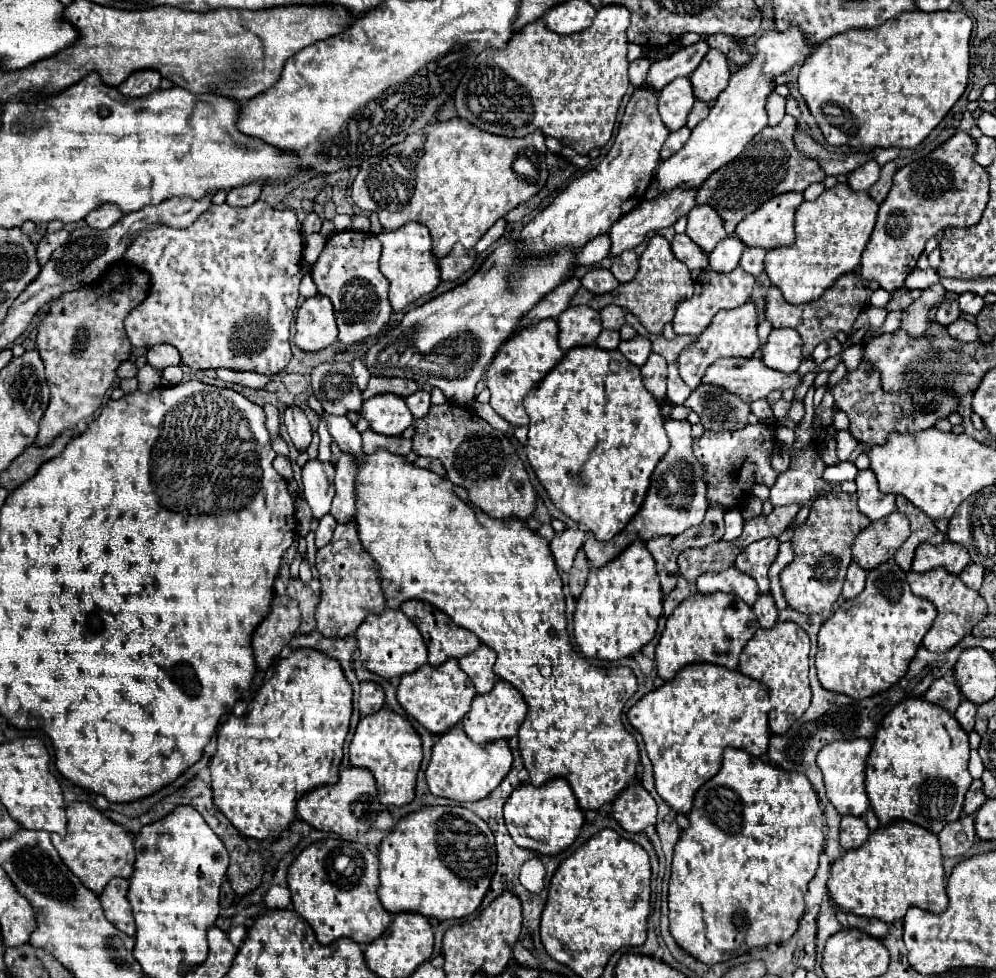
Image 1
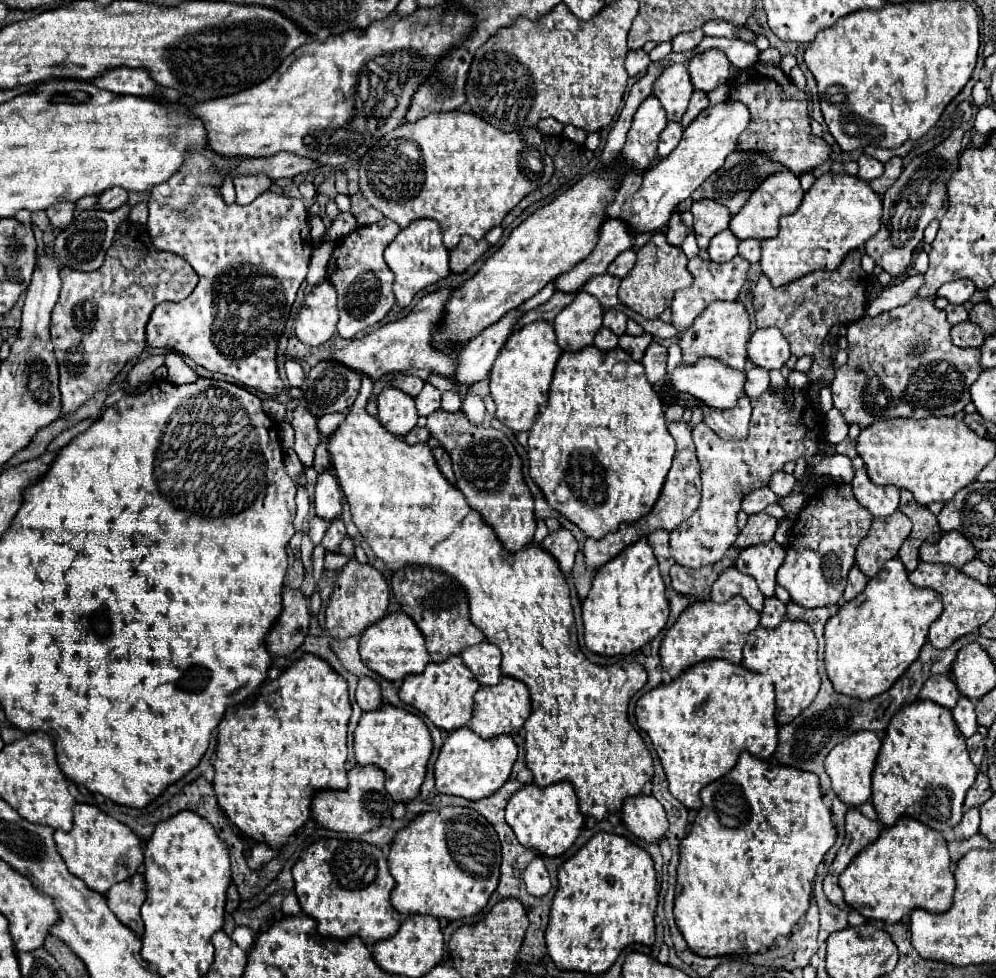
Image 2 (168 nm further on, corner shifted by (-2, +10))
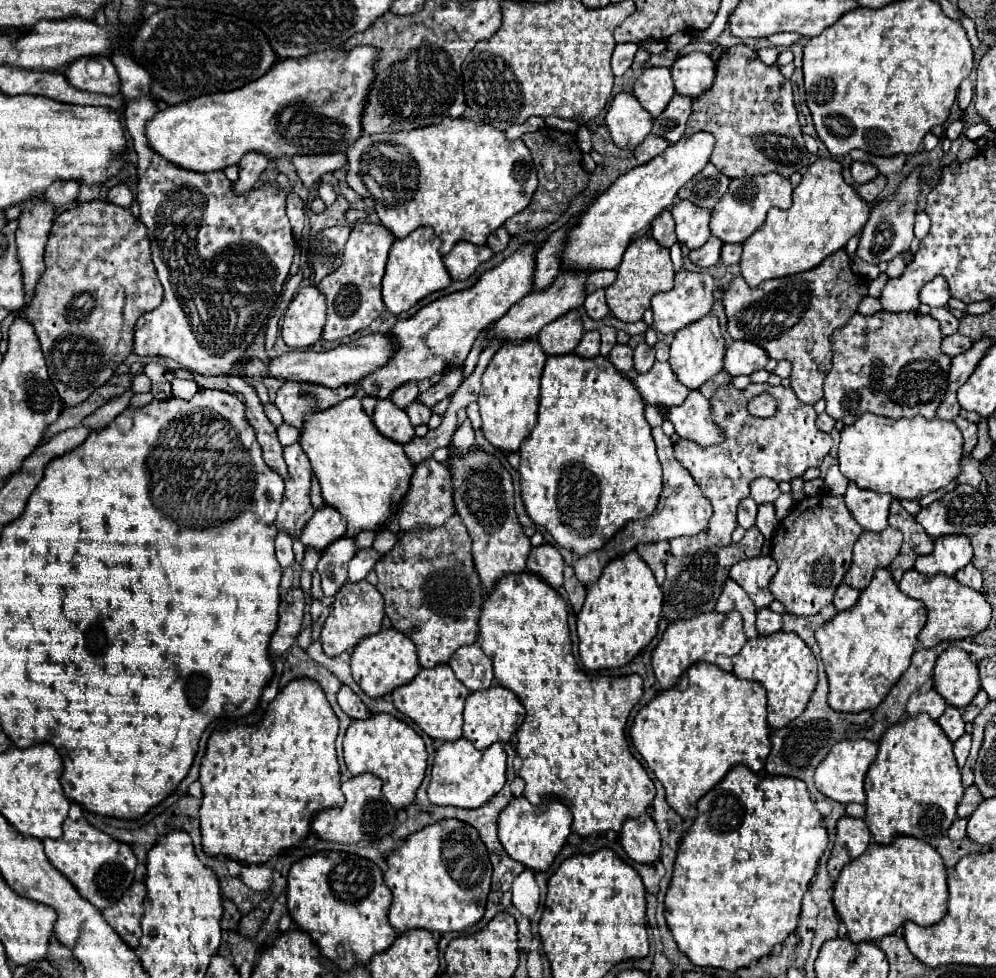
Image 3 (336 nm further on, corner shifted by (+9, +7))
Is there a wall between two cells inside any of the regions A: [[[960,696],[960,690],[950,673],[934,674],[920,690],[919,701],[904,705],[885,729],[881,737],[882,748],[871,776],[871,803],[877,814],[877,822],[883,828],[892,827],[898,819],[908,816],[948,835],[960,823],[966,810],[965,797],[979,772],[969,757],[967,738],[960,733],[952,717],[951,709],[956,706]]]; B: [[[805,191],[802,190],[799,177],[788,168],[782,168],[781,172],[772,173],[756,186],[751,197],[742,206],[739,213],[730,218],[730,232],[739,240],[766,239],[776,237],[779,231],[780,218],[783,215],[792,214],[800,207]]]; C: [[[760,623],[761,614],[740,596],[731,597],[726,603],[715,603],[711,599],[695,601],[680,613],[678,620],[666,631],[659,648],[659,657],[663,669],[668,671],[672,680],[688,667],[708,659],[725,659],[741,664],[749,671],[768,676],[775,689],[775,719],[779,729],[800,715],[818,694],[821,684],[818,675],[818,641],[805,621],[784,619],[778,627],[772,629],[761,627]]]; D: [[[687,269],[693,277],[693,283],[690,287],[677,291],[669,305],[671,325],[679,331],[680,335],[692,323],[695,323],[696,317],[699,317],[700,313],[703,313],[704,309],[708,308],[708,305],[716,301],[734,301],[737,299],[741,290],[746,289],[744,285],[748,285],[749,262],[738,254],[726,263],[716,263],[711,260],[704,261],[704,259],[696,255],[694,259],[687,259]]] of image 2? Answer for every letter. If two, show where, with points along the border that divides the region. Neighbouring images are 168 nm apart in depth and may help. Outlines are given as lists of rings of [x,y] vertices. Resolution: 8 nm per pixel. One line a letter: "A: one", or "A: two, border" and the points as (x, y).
A: two, border (919, 700), (931, 700), (950, 710)
B: one
C: two, border (759, 626), (745, 640), (742, 648), (741, 663)
D: one

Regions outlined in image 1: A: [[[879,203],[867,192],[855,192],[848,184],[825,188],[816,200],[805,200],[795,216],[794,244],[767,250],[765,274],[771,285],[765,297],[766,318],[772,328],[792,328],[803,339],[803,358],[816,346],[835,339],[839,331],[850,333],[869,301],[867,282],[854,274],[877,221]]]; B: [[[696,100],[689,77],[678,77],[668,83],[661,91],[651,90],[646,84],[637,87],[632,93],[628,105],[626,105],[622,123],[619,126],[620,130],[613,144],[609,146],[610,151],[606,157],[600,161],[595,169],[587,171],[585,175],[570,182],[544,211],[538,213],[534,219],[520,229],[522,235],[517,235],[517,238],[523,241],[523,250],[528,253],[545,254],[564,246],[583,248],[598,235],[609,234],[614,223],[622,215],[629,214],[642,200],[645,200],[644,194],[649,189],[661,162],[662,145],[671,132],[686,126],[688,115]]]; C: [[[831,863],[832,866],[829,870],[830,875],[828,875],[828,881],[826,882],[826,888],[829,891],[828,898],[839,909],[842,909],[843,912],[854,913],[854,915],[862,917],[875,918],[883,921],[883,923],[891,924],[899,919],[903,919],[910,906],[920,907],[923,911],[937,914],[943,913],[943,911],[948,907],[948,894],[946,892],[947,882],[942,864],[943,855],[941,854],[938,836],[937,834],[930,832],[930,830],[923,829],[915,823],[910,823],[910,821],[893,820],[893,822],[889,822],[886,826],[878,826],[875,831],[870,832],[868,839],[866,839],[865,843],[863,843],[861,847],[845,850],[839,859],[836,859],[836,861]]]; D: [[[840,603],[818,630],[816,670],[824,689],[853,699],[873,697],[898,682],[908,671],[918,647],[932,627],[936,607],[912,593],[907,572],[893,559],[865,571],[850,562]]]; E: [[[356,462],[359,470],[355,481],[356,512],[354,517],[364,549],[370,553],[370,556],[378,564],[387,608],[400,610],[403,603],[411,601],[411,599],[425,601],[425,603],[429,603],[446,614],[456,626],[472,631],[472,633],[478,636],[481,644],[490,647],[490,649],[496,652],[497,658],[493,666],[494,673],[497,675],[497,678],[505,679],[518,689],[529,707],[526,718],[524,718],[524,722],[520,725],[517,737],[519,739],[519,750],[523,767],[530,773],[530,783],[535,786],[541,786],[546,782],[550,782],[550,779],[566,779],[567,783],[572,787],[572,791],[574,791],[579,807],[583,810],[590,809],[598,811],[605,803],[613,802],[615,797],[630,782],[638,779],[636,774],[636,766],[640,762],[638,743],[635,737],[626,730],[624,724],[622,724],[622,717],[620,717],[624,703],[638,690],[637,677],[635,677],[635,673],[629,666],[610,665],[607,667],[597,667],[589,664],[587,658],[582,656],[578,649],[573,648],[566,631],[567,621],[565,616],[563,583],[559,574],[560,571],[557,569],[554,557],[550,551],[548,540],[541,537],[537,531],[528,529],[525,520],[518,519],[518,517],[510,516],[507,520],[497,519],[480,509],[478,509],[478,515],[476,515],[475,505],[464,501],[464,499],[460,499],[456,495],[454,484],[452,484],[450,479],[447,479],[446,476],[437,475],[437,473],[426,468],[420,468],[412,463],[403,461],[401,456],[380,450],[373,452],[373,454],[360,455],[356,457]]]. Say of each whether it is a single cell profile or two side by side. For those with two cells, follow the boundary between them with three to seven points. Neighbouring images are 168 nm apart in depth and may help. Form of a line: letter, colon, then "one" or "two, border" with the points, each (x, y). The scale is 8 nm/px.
A: two, border (853, 272), (842, 274), (810, 302), (788, 302), (781, 292), (772, 286)
B: two, border (660, 91), (657, 110), (663, 123), (671, 131)
C: one
D: two, border (867, 572), (864, 586), (859, 593), (849, 599), (842, 600)
E: one

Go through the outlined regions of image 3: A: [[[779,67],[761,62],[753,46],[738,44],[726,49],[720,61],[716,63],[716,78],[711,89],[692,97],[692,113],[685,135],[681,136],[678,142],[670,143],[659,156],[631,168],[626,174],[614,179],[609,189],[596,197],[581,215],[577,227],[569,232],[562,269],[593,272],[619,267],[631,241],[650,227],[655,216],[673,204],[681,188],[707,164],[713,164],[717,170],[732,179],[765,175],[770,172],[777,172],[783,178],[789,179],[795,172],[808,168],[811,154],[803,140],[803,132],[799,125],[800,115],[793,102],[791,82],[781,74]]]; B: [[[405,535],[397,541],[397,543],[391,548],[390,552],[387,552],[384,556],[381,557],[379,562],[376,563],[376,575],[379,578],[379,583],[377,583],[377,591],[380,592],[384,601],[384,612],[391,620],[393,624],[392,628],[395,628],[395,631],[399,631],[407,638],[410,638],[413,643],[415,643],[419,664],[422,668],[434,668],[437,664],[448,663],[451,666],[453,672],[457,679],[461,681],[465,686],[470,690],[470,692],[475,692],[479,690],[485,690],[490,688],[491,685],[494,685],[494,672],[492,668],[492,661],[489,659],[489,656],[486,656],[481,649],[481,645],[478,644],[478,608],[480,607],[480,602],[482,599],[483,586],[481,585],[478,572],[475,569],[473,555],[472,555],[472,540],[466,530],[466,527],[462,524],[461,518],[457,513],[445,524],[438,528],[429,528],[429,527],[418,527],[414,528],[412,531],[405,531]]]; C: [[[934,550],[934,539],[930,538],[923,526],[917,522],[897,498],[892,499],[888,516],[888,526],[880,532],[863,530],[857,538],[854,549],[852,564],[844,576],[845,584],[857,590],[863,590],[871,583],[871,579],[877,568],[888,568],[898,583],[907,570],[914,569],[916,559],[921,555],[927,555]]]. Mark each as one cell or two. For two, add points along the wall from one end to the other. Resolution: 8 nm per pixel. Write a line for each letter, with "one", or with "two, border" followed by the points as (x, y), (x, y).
A: two, border (685, 135), (698, 130), (706, 130), (715, 137), (714, 146), (709, 157), (710, 163)
B: two, border (477, 641), (461, 645), (450, 656), (447, 660), (448, 662)
C: two, border (888, 525), (890, 524), (895, 527), (902, 535), (899, 551), (890, 561), (888, 567)

